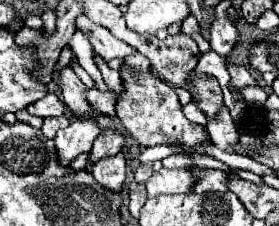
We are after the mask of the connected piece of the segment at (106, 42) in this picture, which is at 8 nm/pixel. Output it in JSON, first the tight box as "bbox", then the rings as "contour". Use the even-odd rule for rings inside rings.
{"bbox":[76,16,136,62],"contour":[[[82,16],[82,18],[76,20],[76,28],[84,30],[84,32],[90,32],[90,42],[92,42],[94,50],[96,50],[106,62],[112,60],[112,58],[124,60],[124,58],[128,58],[130,54],[136,52],[132,46],[128,46],[126,42],[114,38],[106,28],[94,24],[94,22],[88,20],[86,16]]]}

